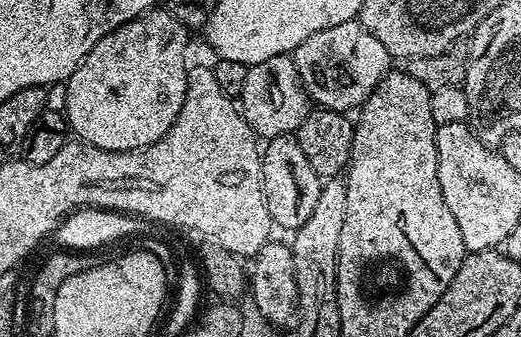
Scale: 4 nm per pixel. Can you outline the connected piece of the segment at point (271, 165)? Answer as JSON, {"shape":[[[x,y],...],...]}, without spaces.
{"shape":[[[281,134],[265,143],[262,155],[262,175],[264,176],[264,196],[268,200],[270,221],[275,227],[283,226],[287,232],[293,232],[308,224],[308,218],[320,201],[323,179],[308,164],[304,148],[300,148],[294,134]]]}

